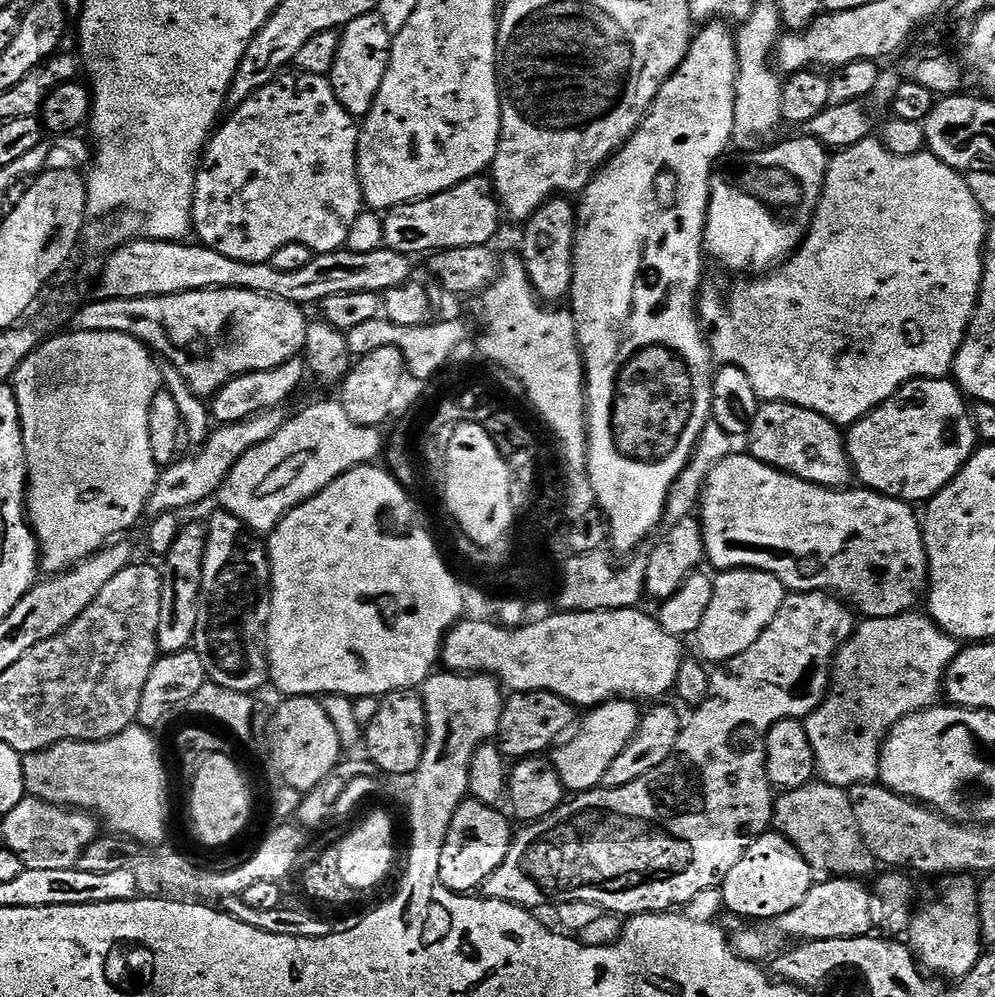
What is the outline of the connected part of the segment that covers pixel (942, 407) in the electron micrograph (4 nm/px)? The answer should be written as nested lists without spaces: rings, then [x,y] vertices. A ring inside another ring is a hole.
[[[917,378],[908,380],[889,400],[883,400],[867,416],[851,425],[846,432],[846,447],[855,479],[863,487],[896,500],[927,502],[937,496],[968,463],[978,447],[978,437],[969,401],[951,379]]]

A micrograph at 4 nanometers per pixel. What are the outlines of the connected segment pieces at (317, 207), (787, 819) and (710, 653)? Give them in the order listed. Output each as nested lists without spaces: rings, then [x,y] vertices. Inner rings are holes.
[[[281,75],[271,84],[257,88],[243,104],[233,111],[236,113],[228,121],[225,119],[215,129],[214,135],[209,139],[206,151],[199,161],[196,184],[192,188],[194,236],[199,243],[205,244],[210,250],[218,250],[218,254],[222,254],[226,258],[234,258],[238,262],[250,262],[251,264],[267,264],[271,261],[274,250],[278,250],[287,244],[304,244],[316,254],[339,252],[345,247],[351,226],[362,211],[364,191],[360,188],[360,176],[356,172],[356,147],[360,141],[357,121],[342,106],[342,102],[338,102],[338,98],[332,89],[331,79],[328,76],[295,75]]]
[[[813,782],[795,788],[793,792],[784,792],[774,804],[774,824],[783,835],[788,837],[790,843],[800,851],[804,857],[804,863],[809,869],[820,874],[839,874],[853,878],[867,877],[867,872],[874,867],[874,861],[864,847],[864,841],[856,830],[856,824],[852,820],[852,807],[848,804],[845,789],[833,788],[832,785],[823,782]]]
[[[750,568],[724,570],[717,576],[720,577],[711,581],[710,595],[694,631],[697,652],[695,655],[712,666],[730,661],[742,654],[742,650],[749,648],[774,611],[772,596],[780,598],[786,592],[777,576],[765,575]]]

